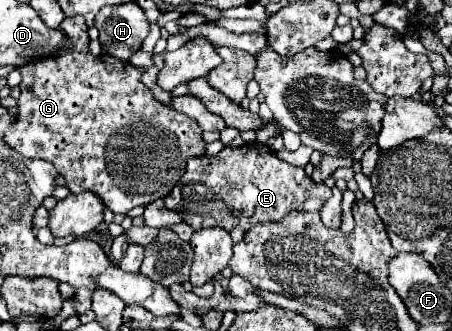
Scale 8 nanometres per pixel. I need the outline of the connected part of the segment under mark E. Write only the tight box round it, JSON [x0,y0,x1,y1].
[165,143,331,231]

